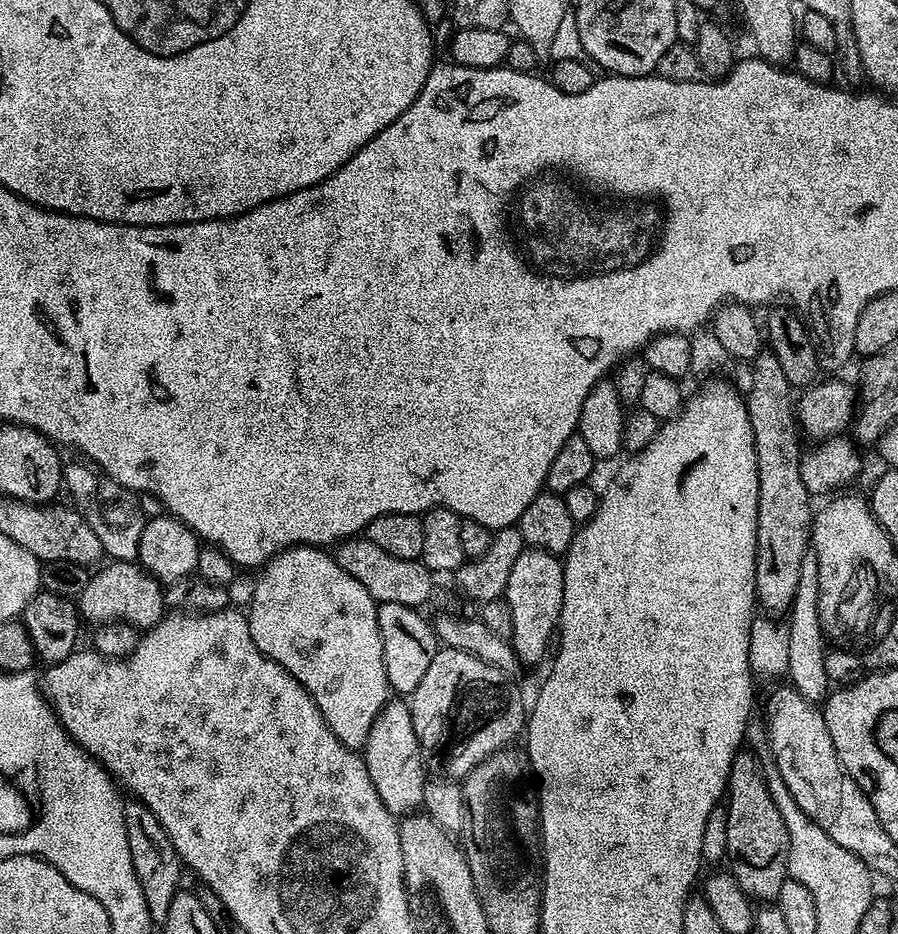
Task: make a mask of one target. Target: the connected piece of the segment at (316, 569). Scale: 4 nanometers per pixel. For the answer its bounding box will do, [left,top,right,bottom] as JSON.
[246,544,390,750]

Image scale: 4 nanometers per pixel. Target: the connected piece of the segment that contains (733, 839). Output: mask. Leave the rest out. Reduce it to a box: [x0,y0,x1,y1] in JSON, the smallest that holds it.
[726,750,790,902]

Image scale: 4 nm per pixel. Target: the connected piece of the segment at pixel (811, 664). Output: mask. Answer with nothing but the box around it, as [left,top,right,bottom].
[787,551,830,702]

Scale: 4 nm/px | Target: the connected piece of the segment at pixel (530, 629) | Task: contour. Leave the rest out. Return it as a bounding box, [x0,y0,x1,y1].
[503,547,564,665]

